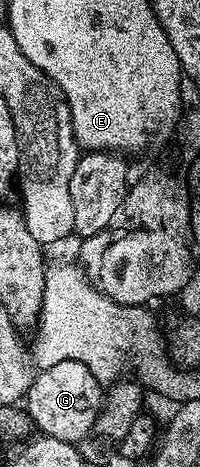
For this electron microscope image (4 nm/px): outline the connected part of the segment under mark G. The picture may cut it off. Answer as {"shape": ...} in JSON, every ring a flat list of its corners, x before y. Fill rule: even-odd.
{"shape":[[56,362,56,366,41,369,29,381,24,399,24,411,30,416,30,423,41,435,60,438,60,442,77,445,78,441,92,430,98,411,102,408,103,385,80,362]]}

